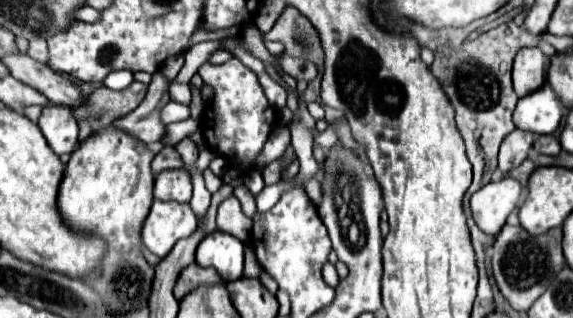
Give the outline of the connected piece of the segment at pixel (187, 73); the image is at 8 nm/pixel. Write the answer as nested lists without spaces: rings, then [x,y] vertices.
[[[226,38],[194,44],[194,46],[186,52],[186,62],[184,62],[180,74],[176,76],[176,80],[180,80],[180,82],[190,82],[190,78],[198,72],[198,68],[200,68],[202,64],[206,64],[216,50],[222,48],[222,42],[224,42],[224,40],[226,40]]]

